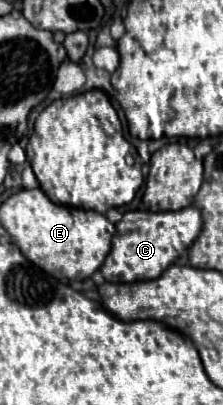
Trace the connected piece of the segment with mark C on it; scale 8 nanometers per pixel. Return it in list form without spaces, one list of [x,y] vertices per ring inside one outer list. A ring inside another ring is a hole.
[[[188,206],[178,212],[126,212],[120,224],[116,224],[116,234],[112,238],[112,250],[102,264],[102,274],[106,280],[154,280],[170,264],[174,264],[180,252],[174,248],[174,236],[180,236],[182,248],[190,248],[194,238],[202,230],[200,210]]]

